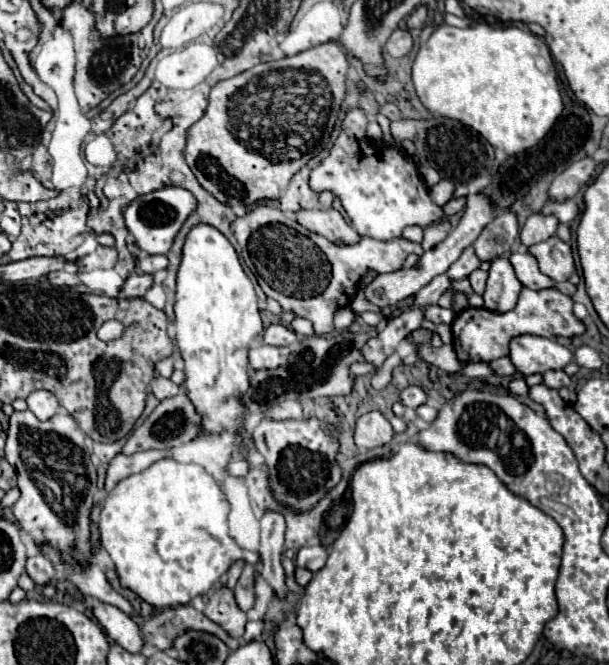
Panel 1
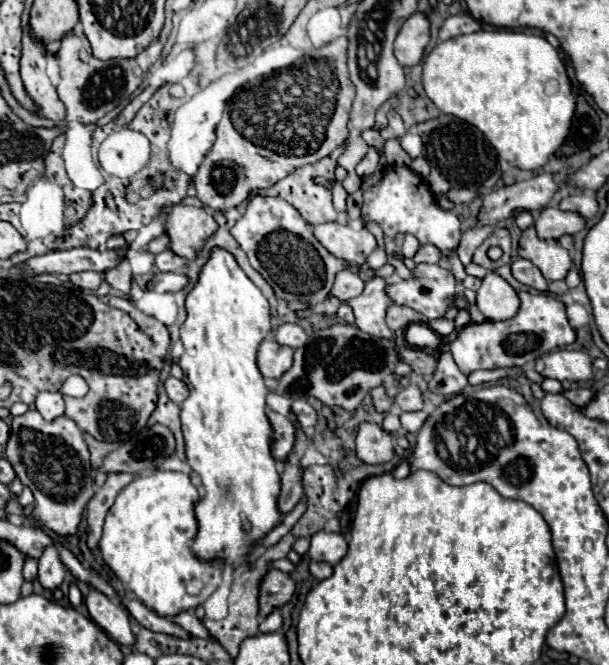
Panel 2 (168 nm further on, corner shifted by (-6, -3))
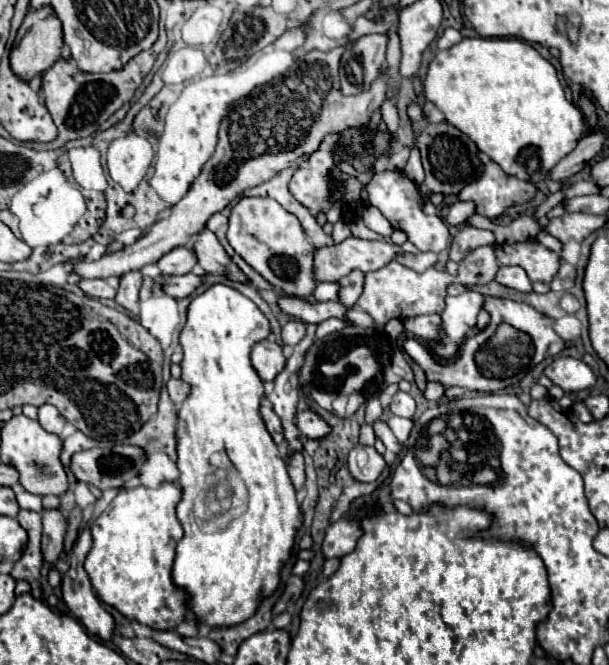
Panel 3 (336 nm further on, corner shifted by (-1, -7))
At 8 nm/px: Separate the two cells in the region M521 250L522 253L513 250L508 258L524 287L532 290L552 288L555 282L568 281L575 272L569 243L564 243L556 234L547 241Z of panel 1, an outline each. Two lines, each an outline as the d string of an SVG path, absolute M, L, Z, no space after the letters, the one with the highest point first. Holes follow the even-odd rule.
M556 234L526 250L535 257L540 271L555 282L568 281L575 272L573 252L569 243L564 243Z
M524 248L521 250L522 253L515 253L516 250L513 250L508 254L518 281L520 281L524 287L529 287L529 289L532 290L552 288L555 281L540 271L535 257L530 255Z

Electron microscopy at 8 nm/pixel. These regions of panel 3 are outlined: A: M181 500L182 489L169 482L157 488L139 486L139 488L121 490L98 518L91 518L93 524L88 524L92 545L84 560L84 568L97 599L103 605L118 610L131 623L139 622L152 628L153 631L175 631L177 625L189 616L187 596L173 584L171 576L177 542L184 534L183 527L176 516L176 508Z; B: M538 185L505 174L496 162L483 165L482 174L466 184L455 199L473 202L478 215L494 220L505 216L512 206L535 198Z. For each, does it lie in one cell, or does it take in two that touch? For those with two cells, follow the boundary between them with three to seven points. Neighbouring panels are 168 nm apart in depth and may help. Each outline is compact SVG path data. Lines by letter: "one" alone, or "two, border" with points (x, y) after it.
A: one
B: one

